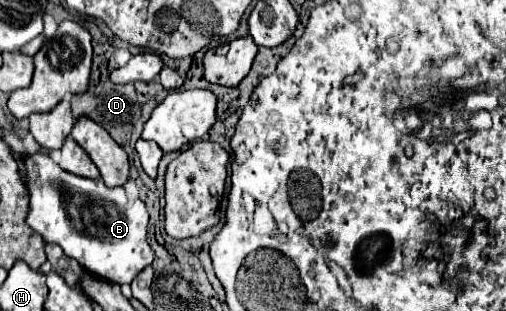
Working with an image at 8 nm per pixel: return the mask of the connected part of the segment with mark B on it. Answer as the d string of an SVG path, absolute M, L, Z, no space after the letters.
M43 153L23 157L23 163L29 175L29 193L31 193L27 223L47 243L59 245L65 251L65 255L73 257L85 271L119 285L131 283L147 265L153 263L153 251L147 243L149 213L143 201L139 199L129 201L123 187L109 189L101 179L93 181L71 173L63 173L63 169L57 163L53 163L49 155L43 155Z

